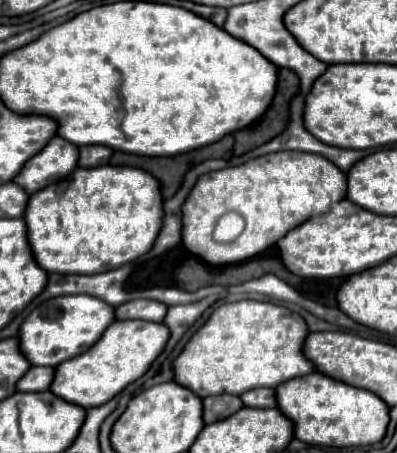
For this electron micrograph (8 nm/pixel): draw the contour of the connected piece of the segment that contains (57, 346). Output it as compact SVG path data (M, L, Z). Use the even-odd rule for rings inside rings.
M62 295L62 297L48 299L46 303L38 305L22 323L22 327L20 327L20 349L32 365L56 367L56 365L60 365L72 357L86 353L102 337L102 333L116 321L116 317L112 317L112 313L114 313L112 305L104 305L104 301L96 301L96 297L88 297L88 295Z

